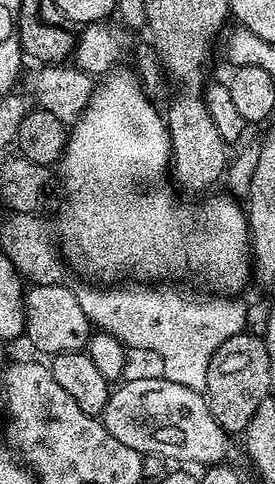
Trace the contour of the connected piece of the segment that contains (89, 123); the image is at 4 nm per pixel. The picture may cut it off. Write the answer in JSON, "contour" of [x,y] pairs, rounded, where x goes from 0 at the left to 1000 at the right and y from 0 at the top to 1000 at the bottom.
{"contour":[[[418,143],[382,157],[345,178],[335,200],[320,217],[298,229],[295,242],[273,246],[251,264],[240,281],[240,304],[225,312],[225,324],[204,339],[204,362],[225,368],[225,421],[211,428],[211,469],[204,486],[218,496],[218,517],[236,541],[255,543],[284,560],[302,560],[313,568],[349,568],[356,572],[429,572],[436,568],[473,568],[480,564],[516,564],[545,568],[567,581],[655,581],[640,576],[676,576],[687,568],[735,568],[760,597],[778,605],[865,605],[880,591],[916,576],[916,529],[909,525],[909,481],[884,430],[862,428],[855,413],[833,401],[778,403],[764,399],[745,405],[735,428],[716,428],[705,419],[658,419],[633,405],[640,397],[636,380],[625,376],[611,355],[625,345],[625,318],[618,312],[618,269],[604,262],[604,248],[593,231],[575,229],[575,221],[542,205],[535,182],[513,161],[484,145],[444,147]]]}

